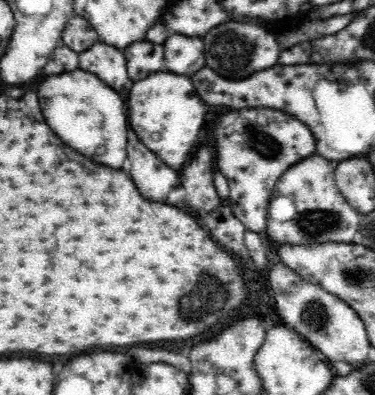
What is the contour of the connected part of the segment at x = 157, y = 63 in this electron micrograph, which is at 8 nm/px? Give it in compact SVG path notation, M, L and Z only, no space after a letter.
M144 39L126 47L123 52L126 58L127 74L131 80L138 81L158 71L168 72L162 44Z

